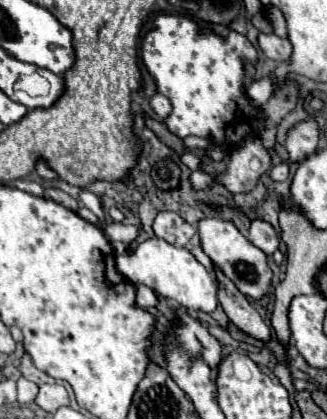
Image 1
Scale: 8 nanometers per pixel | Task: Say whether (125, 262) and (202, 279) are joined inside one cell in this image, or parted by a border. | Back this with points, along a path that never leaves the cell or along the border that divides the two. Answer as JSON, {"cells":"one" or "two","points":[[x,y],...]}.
{"cells":"one","points":[[176,272]]}

